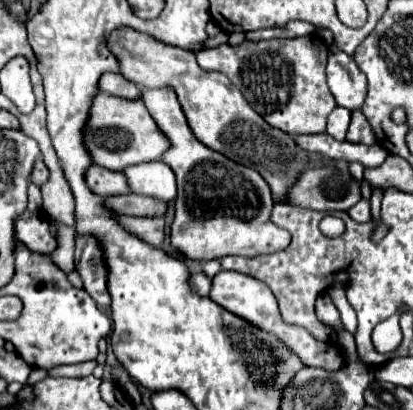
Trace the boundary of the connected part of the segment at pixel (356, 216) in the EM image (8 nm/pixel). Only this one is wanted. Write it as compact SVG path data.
M361 199L357 205L353 205L347 215L353 219L353 221L359 221L359 223L367 223L371 219L371 207L369 207L369 201L367 199Z

